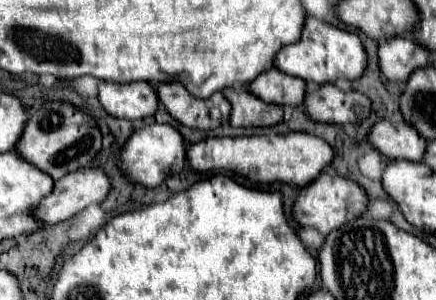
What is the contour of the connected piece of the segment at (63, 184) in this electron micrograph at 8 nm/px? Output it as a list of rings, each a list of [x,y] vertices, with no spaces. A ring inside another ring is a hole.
[[[85,168],[55,182],[53,192],[41,200],[35,216],[41,226],[55,226],[91,204],[101,204],[107,194],[109,178],[101,170]]]

